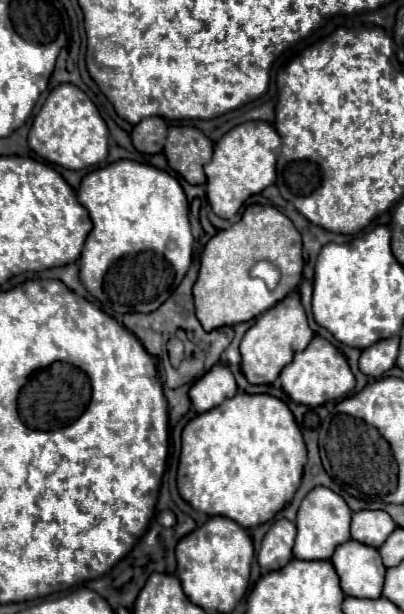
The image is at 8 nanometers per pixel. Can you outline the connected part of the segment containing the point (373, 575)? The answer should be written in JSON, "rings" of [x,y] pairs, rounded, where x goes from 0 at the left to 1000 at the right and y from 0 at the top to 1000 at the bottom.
{"rings":[[[856,881],[832,891],[822,920],[842,940],[842,956],[871,972],[941,972],[955,923],[936,894],[891,881]]]}

